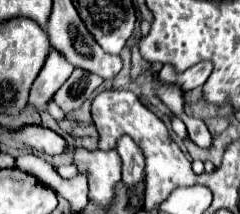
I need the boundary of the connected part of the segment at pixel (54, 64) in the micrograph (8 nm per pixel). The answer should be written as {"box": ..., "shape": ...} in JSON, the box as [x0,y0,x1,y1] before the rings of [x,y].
{"box":[30,50,74,110],"shape":[[[52,50],[48,54],[48,60],[46,60],[42,72],[38,74],[38,78],[32,84],[30,104],[34,108],[46,110],[48,102],[54,98],[54,92],[58,92],[58,88],[68,80],[72,70],[74,70],[74,66],[66,64],[66,58],[60,52]]]}

